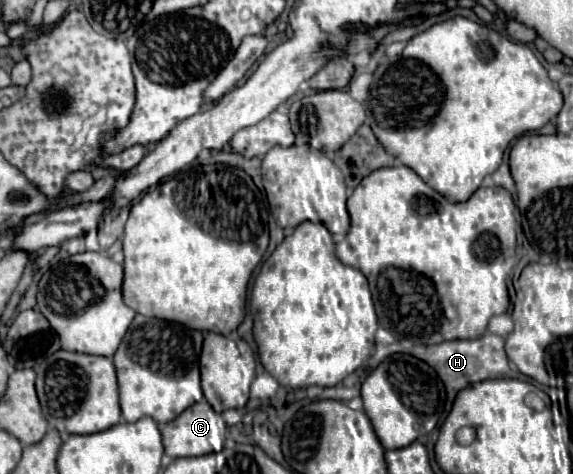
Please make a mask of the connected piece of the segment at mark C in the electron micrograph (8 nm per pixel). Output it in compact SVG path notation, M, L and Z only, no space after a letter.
M206 401L194 403L178 419L162 427L162 443L166 455L170 457L198 457L198 455L218 453L224 447L224 439L226 439L226 423Z

